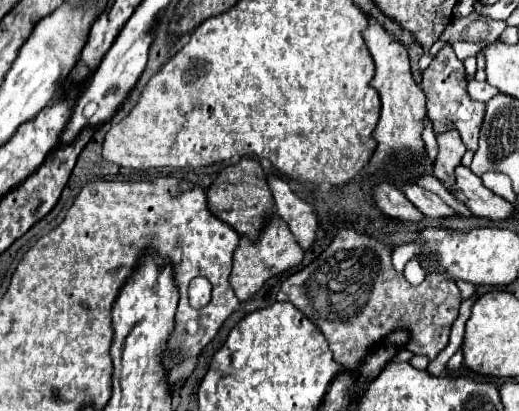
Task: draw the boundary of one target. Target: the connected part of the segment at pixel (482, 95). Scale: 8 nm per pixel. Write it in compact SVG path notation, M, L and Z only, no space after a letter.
M472 79L472 81L468 83L468 93L470 93L470 97L472 97L472 99L486 103L486 101L490 101L492 97L496 97L500 91L498 91L498 89L494 89L492 85L488 85L486 81L484 81L484 83L480 83L480 81Z

